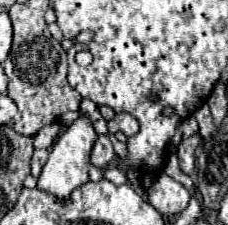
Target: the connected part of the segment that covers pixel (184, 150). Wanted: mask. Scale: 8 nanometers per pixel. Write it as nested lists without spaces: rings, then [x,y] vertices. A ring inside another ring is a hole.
[[[192,135],[188,139],[184,139],[180,145],[178,145],[178,159],[180,159],[180,169],[190,175],[196,167],[196,157],[194,157],[194,149],[196,145],[200,143],[200,135]]]

